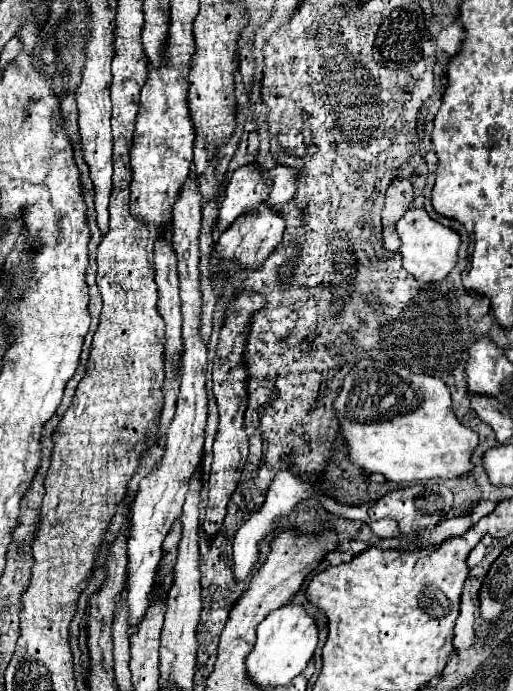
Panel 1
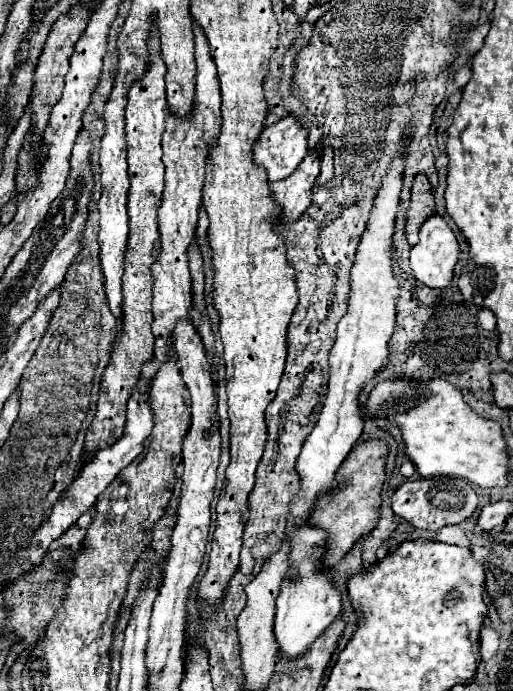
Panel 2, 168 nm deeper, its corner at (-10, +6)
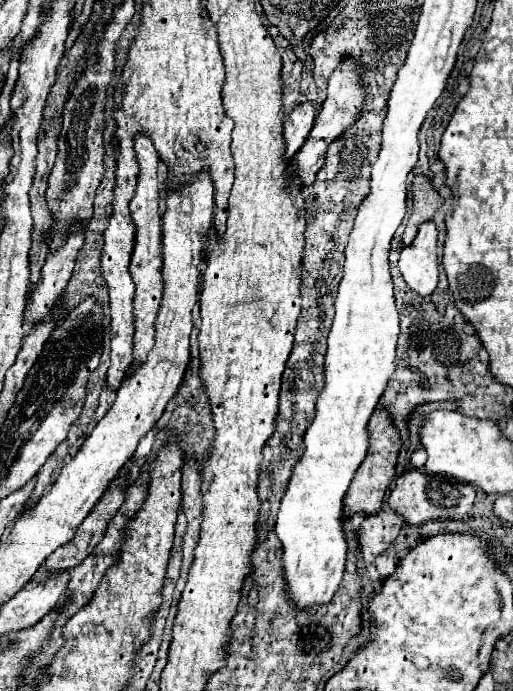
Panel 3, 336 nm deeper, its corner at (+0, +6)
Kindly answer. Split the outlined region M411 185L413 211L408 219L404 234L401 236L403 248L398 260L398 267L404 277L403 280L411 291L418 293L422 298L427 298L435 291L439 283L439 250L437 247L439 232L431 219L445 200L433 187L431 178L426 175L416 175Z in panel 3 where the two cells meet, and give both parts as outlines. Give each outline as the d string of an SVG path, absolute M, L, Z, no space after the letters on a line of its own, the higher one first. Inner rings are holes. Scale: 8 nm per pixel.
M416 175L411 185L413 211L408 219L404 234L401 236L402 246L413 243L420 225L430 221L445 201L433 187L431 178L426 175Z
M432 220L422 223L413 243L403 246L398 260L406 285L422 298L429 297L439 283L438 233Z

